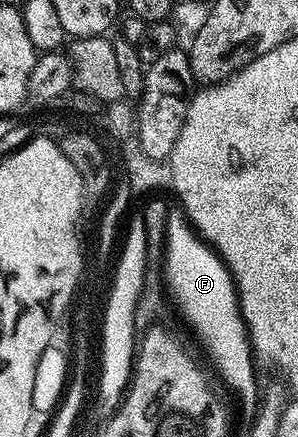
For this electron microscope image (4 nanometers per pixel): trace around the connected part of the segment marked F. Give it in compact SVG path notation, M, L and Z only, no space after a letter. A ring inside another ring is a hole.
M179 206L170 207L168 212L164 252L163 275L172 296L181 305L186 320L195 328L208 354L215 360L220 376L237 394L244 418L252 421L259 412L261 395L253 370L252 343L237 301L233 275L220 255L196 234L184 209Z

